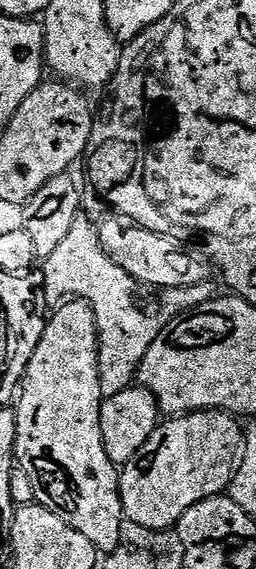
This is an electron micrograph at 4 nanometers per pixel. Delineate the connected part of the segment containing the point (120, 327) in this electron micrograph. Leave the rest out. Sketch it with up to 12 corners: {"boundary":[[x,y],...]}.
{"boundary":[[78,215],[45,281],[97,320],[101,392],[134,384],[163,326],[212,301],[208,280],[137,306],[139,284]]}

